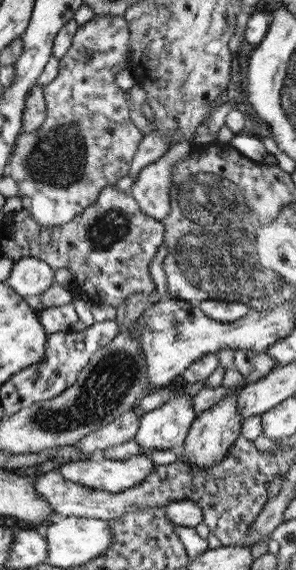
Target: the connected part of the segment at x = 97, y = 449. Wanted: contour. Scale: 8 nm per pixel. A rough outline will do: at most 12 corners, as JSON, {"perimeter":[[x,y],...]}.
{"perimeter":[[124,411],[74,445],[100,457],[135,438],[142,412]]}

